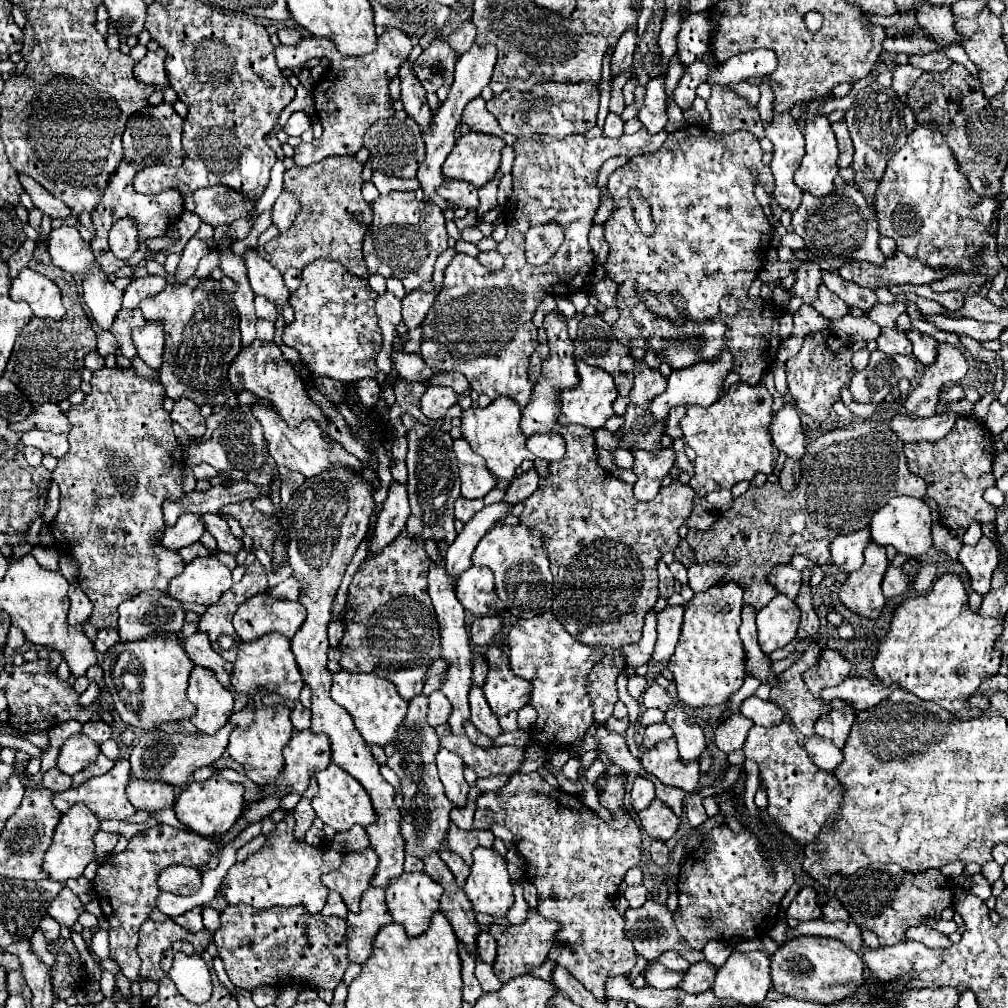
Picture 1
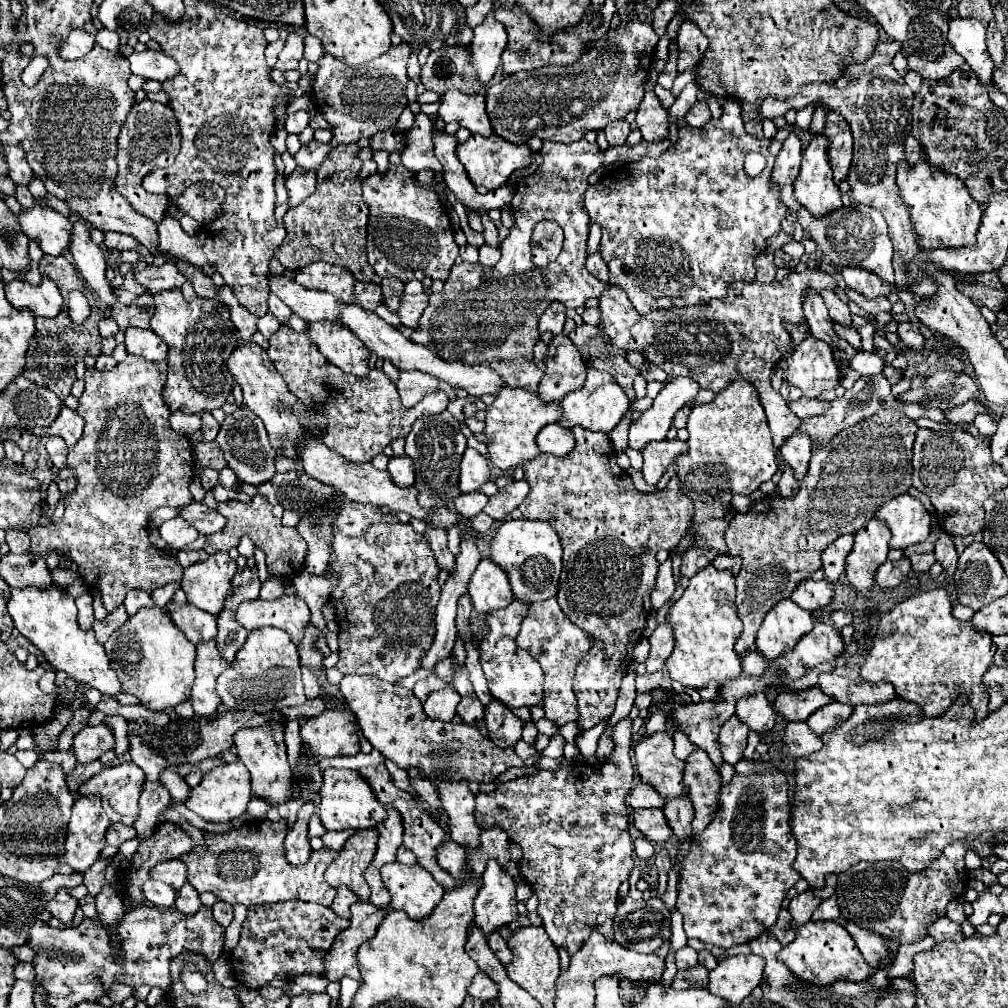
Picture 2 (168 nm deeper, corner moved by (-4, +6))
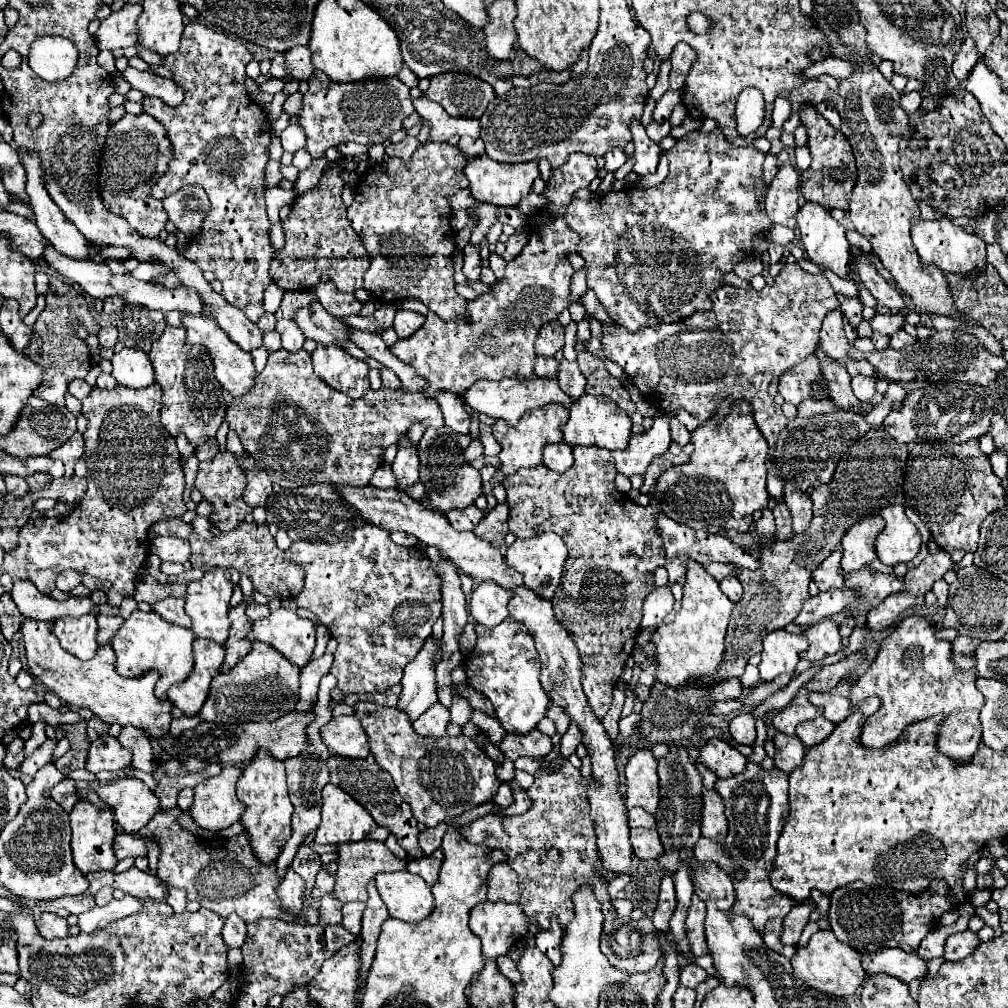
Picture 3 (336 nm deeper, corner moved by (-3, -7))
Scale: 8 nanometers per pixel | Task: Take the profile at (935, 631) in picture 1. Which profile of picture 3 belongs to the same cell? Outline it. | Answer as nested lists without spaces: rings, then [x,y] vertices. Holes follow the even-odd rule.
[[[919,617],[903,619],[883,641],[873,665],[851,689],[849,701],[855,707],[871,695],[881,699],[879,711],[871,715],[863,725],[859,735],[861,745],[869,749],[881,749],[895,741],[907,725],[933,715],[941,715],[943,723],[937,735],[939,751],[955,763],[969,763],[981,741],[979,713],[985,703],[983,695],[975,687],[975,679],[975,669],[963,671],[953,665],[951,643],[937,641],[935,629],[929,621]]]

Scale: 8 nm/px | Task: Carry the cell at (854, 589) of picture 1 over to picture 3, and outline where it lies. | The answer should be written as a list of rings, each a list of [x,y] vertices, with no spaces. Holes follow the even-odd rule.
[[[875,513],[855,523],[855,527],[847,529],[847,535],[843,535],[841,541],[841,549],[843,549],[841,567],[839,567],[841,575],[849,571],[857,571],[863,565],[869,565],[873,559],[877,559],[875,537],[883,531],[883,527],[885,527],[883,517]]]

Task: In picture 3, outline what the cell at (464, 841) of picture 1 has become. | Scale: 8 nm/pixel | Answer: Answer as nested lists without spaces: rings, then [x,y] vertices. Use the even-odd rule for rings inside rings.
[[[497,863],[489,873],[487,899],[491,903],[519,903],[519,877],[507,863]]]

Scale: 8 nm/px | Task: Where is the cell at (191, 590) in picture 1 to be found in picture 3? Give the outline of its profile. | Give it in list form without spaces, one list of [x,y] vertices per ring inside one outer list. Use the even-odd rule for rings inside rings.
[[[211,569],[203,575],[203,579],[199,581],[191,581],[187,583],[187,597],[185,597],[185,613],[191,617],[191,629],[195,633],[195,637],[205,637],[211,639],[219,645],[225,643],[227,635],[229,635],[229,599],[233,593],[233,583],[229,579],[227,569]]]

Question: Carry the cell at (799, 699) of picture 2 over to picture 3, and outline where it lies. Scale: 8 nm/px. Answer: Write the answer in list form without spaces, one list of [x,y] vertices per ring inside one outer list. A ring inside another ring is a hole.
[[[793,699],[785,709],[777,711],[773,717],[773,725],[777,731],[787,733],[787,735],[795,735],[795,727],[803,721],[811,721],[815,717],[821,715],[819,707],[813,707],[807,699]]]

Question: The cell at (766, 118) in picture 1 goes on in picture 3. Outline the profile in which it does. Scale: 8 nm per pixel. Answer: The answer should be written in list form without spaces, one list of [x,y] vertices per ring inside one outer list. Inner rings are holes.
[[[767,155],[765,163],[763,163],[763,179],[765,179],[765,191],[771,183],[771,179],[775,177],[775,171],[777,171],[777,157],[775,155]]]

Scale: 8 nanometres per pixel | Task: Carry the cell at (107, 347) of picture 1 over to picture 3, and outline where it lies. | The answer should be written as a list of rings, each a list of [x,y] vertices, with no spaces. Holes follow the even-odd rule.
[[[105,327],[99,331],[99,343],[101,347],[109,347],[113,349],[117,343],[117,329],[115,327]]]

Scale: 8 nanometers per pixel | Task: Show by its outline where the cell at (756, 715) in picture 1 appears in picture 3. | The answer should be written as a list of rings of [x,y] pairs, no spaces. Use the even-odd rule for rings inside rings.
[[[741,713],[729,721],[729,735],[737,745],[753,745],[755,743],[755,719],[751,713]]]

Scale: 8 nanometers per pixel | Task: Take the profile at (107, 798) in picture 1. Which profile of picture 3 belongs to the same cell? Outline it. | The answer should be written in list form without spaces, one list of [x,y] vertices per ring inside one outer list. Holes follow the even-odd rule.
[[[125,777],[113,783],[103,783],[97,787],[97,795],[113,809],[115,821],[127,833],[137,833],[159,813],[159,799],[139,779]]]

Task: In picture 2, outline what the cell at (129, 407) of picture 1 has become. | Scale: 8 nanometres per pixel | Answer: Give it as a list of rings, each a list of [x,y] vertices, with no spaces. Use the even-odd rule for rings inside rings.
[[[128,354],[128,358],[116,364],[112,370],[96,370],[88,368],[84,382],[84,394],[80,396],[78,414],[86,420],[82,438],[70,448],[66,468],[74,472],[76,488],[70,492],[64,502],[66,510],[58,522],[48,526],[34,526],[28,528],[28,536],[32,540],[30,552],[38,552],[42,556],[48,550],[56,550],[78,564],[78,572],[82,580],[92,588],[98,590],[108,612],[116,610],[126,598],[126,594],[134,588],[142,590],[156,590],[170,582],[180,582],[184,568],[178,564],[174,554],[168,554],[160,548],[154,548],[148,542],[148,518],[150,512],[170,506],[182,508],[188,506],[194,498],[188,490],[192,480],[192,466],[194,454],[192,444],[182,434],[176,434],[170,428],[168,404],[162,398],[162,388],[166,384],[166,362],[148,362]]]

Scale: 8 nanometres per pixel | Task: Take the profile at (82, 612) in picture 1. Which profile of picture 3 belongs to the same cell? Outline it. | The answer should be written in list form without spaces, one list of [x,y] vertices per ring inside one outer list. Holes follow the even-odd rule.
[[[83,615],[77,619],[57,619],[53,633],[59,637],[63,649],[73,655],[81,655],[79,659],[87,661],[95,657],[97,645],[97,621],[95,615]]]

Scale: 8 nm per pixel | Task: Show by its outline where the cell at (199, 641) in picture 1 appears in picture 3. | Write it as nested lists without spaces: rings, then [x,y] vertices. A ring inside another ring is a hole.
[[[165,597],[153,605],[153,611],[159,613],[165,621],[171,621],[171,623],[177,623],[177,625],[191,629],[191,619],[187,617],[187,613],[183,609],[183,599]]]

